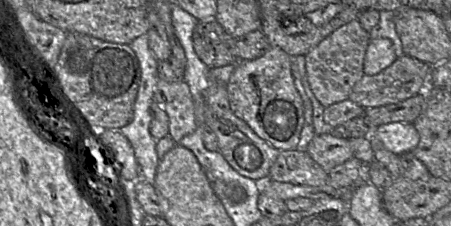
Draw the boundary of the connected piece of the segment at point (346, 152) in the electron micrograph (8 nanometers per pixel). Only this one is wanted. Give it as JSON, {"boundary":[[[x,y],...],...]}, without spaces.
{"boundary":[[[332,131],[315,134],[305,151],[325,171],[331,170],[354,156],[350,141],[336,136]]]}

